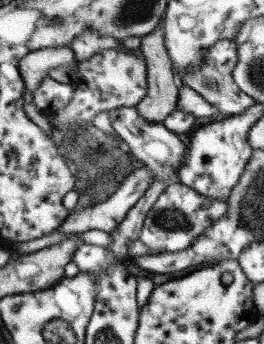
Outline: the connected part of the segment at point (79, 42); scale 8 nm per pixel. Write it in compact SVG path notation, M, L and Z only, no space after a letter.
M88 28L72 38L72 40L70 40L69 47L74 53L72 58L76 59L78 62L88 59L98 50L103 49L114 49L116 52L133 52L133 50L124 49L121 46L121 39L117 39L112 36L100 38L98 34L96 34L96 31Z

